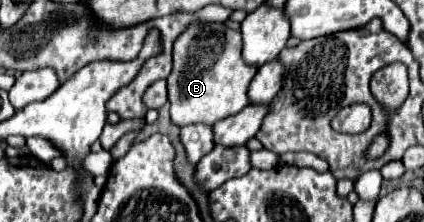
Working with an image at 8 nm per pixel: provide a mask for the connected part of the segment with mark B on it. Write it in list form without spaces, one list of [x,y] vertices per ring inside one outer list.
[[[207,23],[207,25],[191,25],[173,45],[173,71],[167,77],[169,83],[169,103],[171,103],[171,121],[177,127],[203,123],[213,125],[219,119],[231,117],[239,113],[243,107],[249,105],[245,95],[257,67],[249,67],[241,59],[241,33],[233,29],[225,29],[221,23]]]

